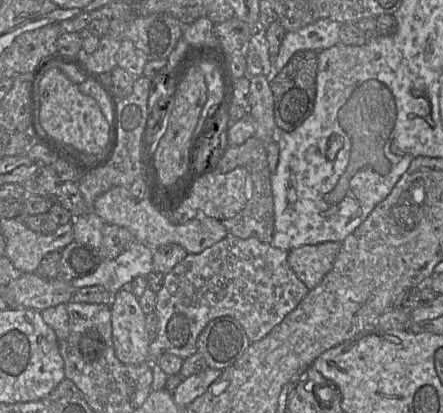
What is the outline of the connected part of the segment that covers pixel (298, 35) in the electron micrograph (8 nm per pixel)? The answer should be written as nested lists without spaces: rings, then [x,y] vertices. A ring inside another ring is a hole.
[[[325,18],[297,31],[286,32],[279,52],[274,59],[274,67],[277,73],[296,51],[306,49],[322,51],[338,44],[341,25],[337,21]]]

